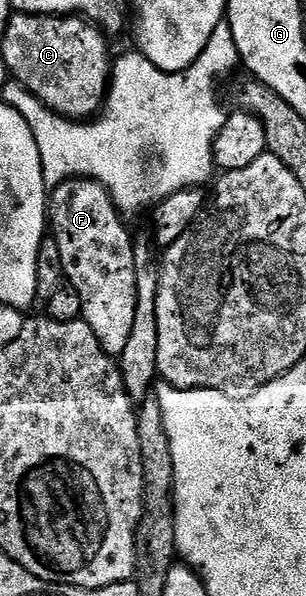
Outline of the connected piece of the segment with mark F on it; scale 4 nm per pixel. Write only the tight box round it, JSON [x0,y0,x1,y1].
[48,179,136,357]

